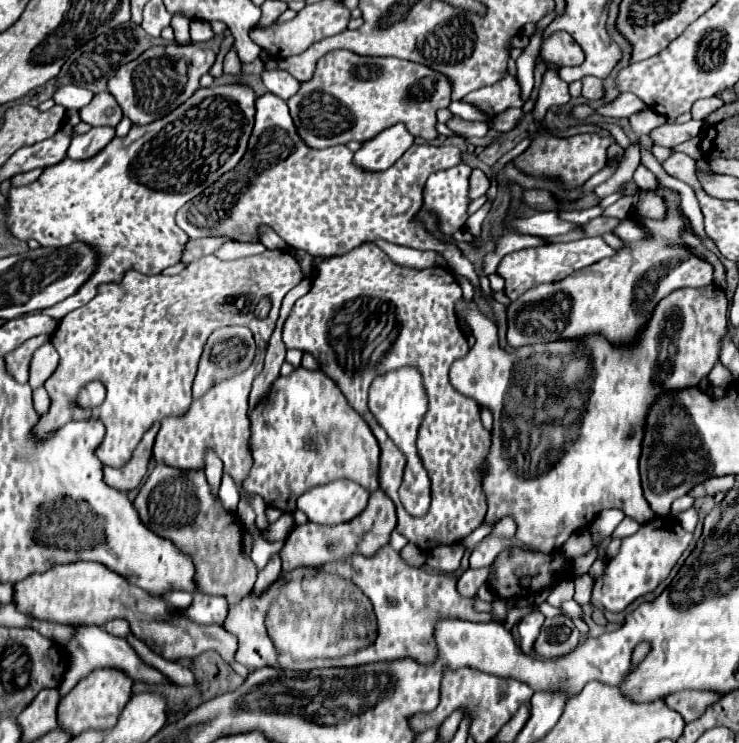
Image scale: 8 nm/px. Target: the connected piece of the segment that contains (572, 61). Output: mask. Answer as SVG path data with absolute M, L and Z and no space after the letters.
M557 31L543 41L541 57L543 61L551 61L557 65L581 65L585 59L579 43L565 31Z

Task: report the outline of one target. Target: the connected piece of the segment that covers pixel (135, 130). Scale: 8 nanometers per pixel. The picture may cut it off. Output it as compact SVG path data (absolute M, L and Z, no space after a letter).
M213 85L197 89L181 107L145 127L131 127L127 137L115 137L99 155L87 161L63 159L61 163L43 169L41 177L25 187L11 187L5 201L5 225L9 233L21 241L37 239L45 247L65 247L75 241L91 245L99 253L97 271L69 299L45 309L53 319L63 319L77 307L87 305L101 283L119 283L123 271L133 269L145 275L157 275L165 267L181 261L189 237L177 227L175 213L203 189L215 183L225 171L233 169L247 149L247 139L253 129L255 93L247 85Z

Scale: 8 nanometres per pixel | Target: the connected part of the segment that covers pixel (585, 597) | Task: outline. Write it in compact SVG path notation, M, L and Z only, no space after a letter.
M581 575L577 577L577 583L575 583L575 595L573 599L583 607L591 601L592 587L594 580L589 575Z

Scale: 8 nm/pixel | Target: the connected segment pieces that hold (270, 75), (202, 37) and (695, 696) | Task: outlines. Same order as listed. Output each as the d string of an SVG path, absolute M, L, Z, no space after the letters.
M277 69L277 71L263 71L263 83L265 83L265 87L273 93L273 95L277 95L277 97L281 97L281 99L289 99L289 97L293 97L297 91L299 91L299 81L293 77L293 75L289 75L287 71L281 71L281 69Z
M191 21L191 41L199 43L199 41L209 41L213 37L211 25L205 21Z
M679 691L673 695L665 697L665 703L669 707L673 707L675 711L679 711L685 719L685 723L691 723L693 719L701 717L705 713L705 707L709 707L709 703L715 703L721 695L713 693L713 691Z

